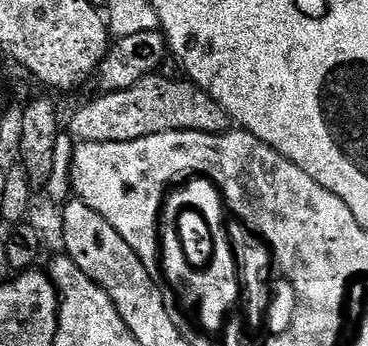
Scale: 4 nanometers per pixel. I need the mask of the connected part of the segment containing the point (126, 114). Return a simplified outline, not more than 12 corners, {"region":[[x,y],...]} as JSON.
{"region":[[154,75],[94,96],[77,143],[223,133],[229,112],[192,81]]}

